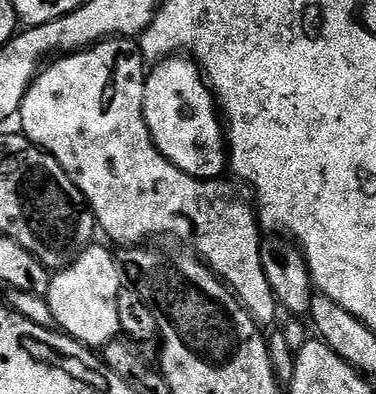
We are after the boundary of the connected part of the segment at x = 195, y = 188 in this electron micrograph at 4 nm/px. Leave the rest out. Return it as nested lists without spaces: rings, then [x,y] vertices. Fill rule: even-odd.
[[[130,38],[99,40],[80,52],[59,55],[39,71],[24,94],[20,109],[21,135],[60,162],[68,178],[72,178],[74,185],[82,191],[82,197],[90,203],[97,227],[106,231],[108,239],[125,246],[142,246],[153,236],[171,236],[187,244],[191,248],[187,249],[238,297],[253,320],[259,326],[267,326],[277,318],[280,305],[264,274],[264,233],[258,223],[255,205],[241,187],[233,188],[229,179],[197,180],[160,154],[144,118],[147,75],[147,61],[139,45]]]

